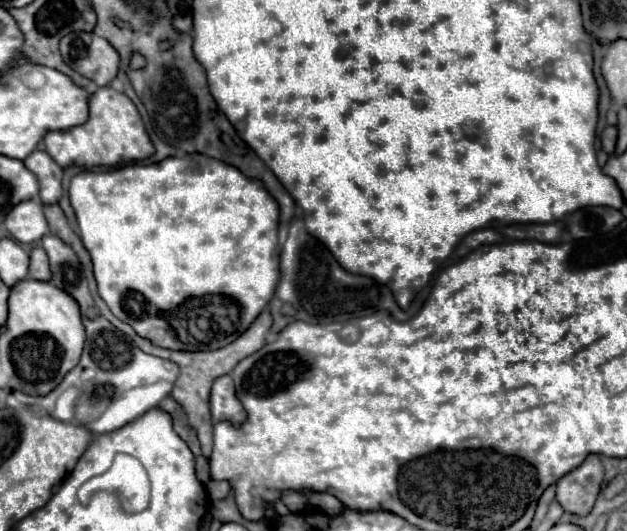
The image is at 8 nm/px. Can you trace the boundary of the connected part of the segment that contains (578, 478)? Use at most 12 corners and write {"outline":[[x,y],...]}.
{"outline":[[597,455],[557,481],[559,505],[587,515],[603,481]]}

